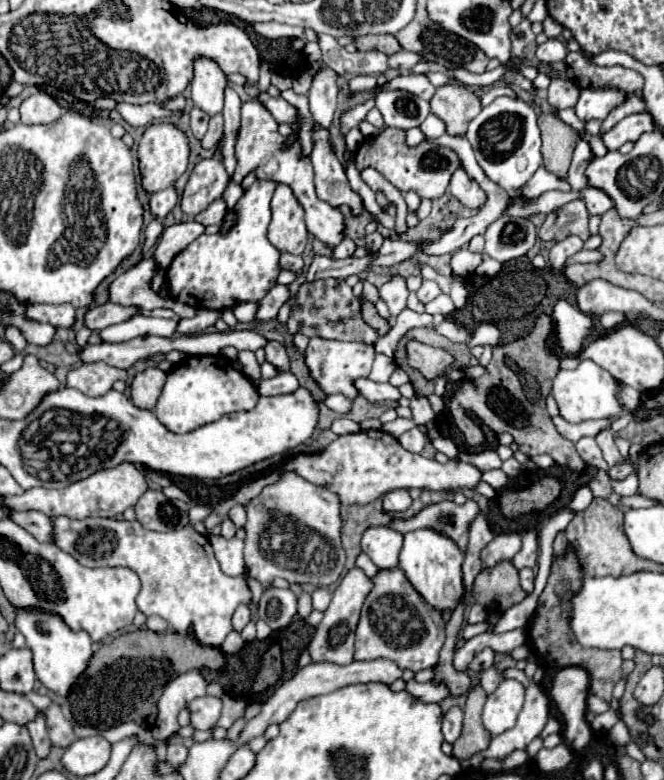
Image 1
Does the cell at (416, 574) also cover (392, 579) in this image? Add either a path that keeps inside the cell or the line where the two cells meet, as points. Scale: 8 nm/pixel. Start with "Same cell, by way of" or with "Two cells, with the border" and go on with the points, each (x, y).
Two cells, with the border (398, 567), (405, 573), (407, 580), (413, 585), (418, 595), (421, 595), (423, 600), (433, 610), (438, 610), (441, 613)

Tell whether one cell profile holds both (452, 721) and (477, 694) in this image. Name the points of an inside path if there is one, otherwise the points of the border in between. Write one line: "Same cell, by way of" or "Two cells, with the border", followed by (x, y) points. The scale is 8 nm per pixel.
Two cells, with the border (452, 745), (457, 741), (457, 738), (459, 738), (462, 732), (462, 725), (464, 720), (464, 712), (462, 711), (462, 709)

